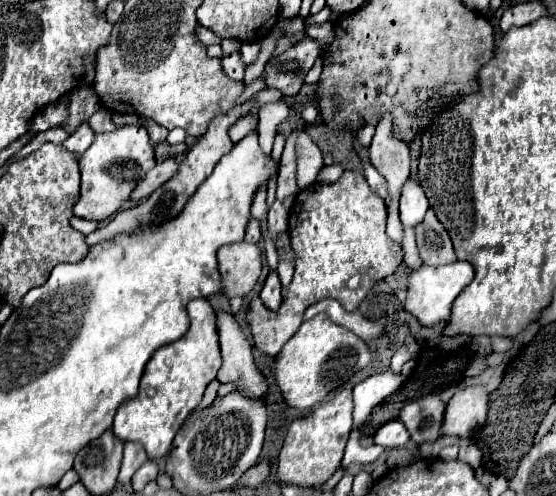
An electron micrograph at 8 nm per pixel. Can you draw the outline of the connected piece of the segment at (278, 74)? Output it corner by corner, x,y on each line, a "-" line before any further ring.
303,38
287,52
271,58
265,64
265,84
267,88
279,90
283,96
295,96
303,86
305,74
311,70
313,62
321,56
315,40

